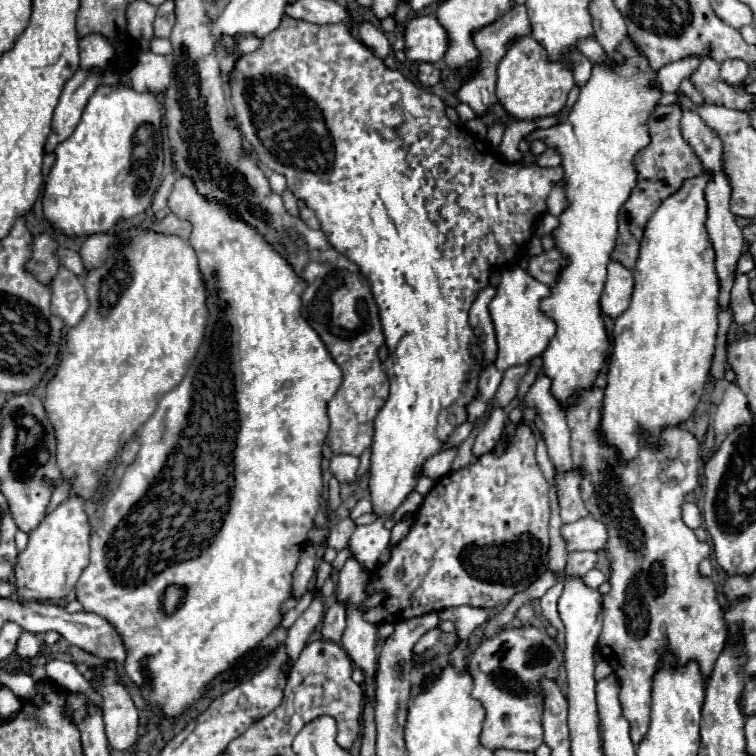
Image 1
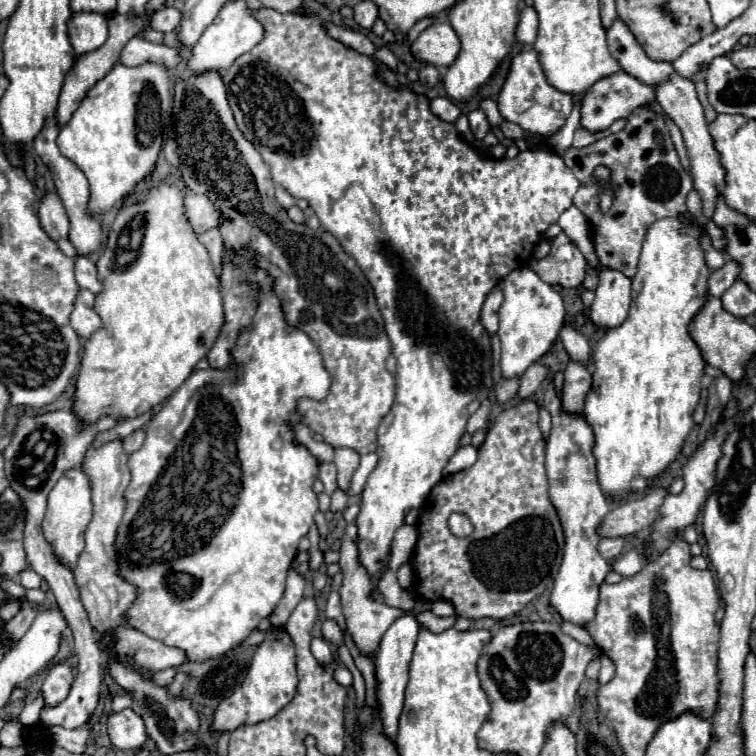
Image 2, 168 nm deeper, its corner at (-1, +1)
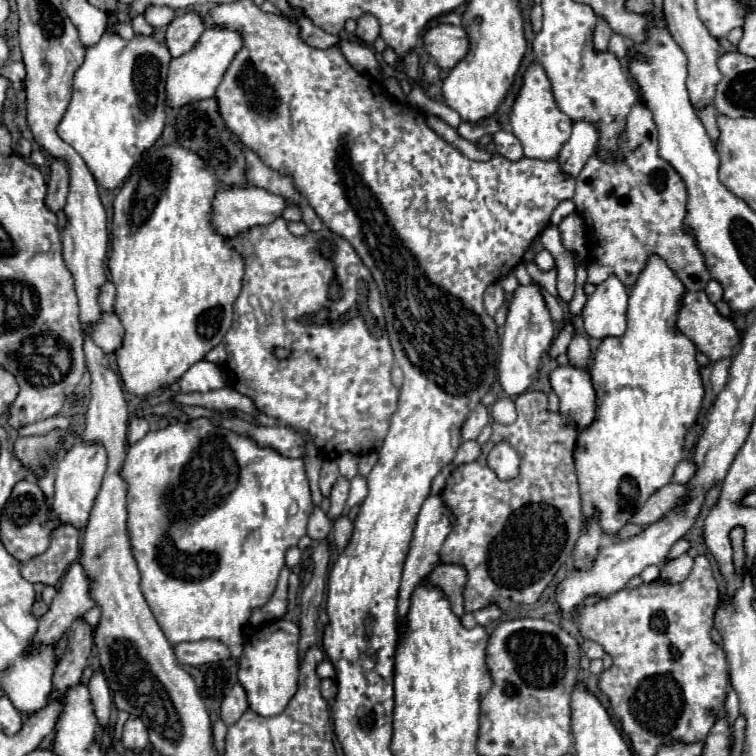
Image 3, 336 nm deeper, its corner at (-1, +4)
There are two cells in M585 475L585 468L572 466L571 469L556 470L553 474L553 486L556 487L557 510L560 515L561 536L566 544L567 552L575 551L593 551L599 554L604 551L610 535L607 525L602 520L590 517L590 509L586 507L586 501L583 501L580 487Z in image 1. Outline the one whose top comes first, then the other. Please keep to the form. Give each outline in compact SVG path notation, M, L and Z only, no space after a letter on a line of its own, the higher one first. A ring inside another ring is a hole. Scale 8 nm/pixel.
M577 466L566 470L556 470L553 474L557 510L562 525L590 517L590 509L587 509L586 501L583 501L580 492L583 475L585 475L585 468Z
M595 517L576 520L574 523L561 526L561 536L566 544L567 552L593 551L599 554L604 551L610 535L607 525Z

